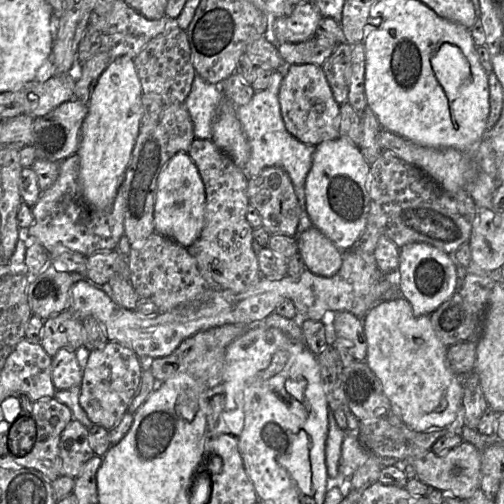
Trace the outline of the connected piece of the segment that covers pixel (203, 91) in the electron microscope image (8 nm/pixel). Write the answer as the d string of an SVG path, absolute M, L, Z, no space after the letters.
M195 74L185 105L193 122L196 139L212 139L212 124L224 98L220 85L210 84Z

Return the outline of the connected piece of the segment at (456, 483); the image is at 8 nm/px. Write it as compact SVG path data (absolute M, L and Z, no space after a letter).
M463 441L455 448L435 454L431 450L419 457L400 463L410 463L417 472L417 479L431 487L466 501L480 489L481 452L471 443Z

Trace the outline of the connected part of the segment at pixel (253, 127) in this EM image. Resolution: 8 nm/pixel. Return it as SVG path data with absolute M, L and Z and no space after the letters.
M274 71L269 86L265 90L255 92L248 104L237 106L236 113L250 146L250 157L245 169L243 169L247 177L249 179L255 177L265 167L278 166L283 168L291 178L301 207L296 233L297 238L305 230L313 226L306 209L305 181L312 166L315 146L300 142L285 127L278 99L283 78L284 72Z

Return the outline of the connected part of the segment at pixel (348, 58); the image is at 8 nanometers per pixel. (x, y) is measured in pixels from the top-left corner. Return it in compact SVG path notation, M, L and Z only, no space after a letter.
M341 41L321 66L337 103L348 103L353 46Z

